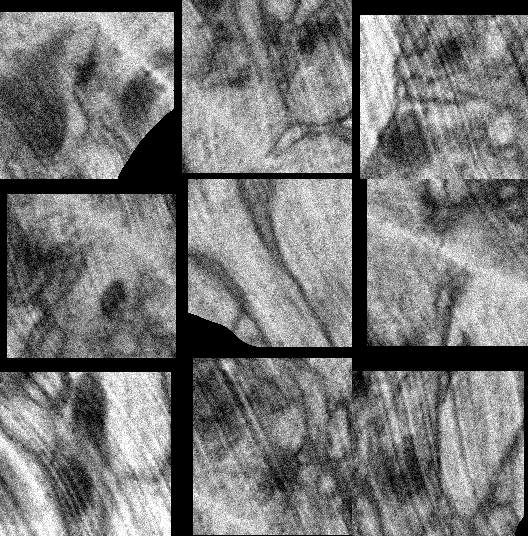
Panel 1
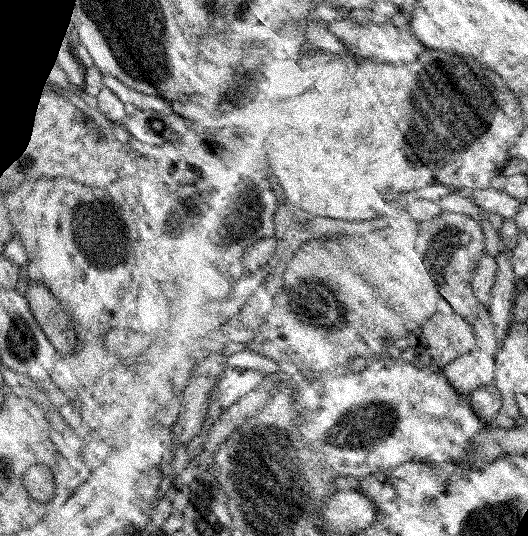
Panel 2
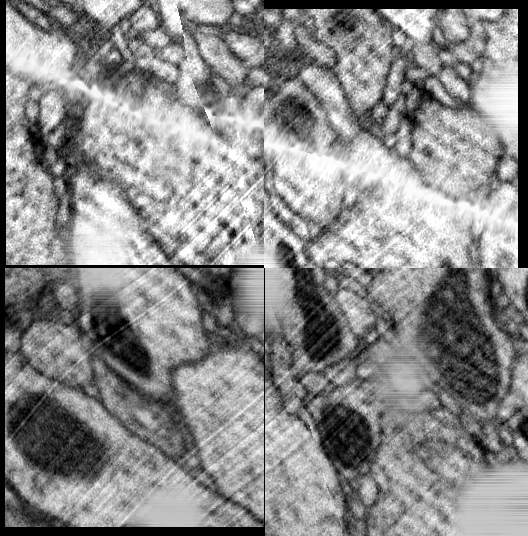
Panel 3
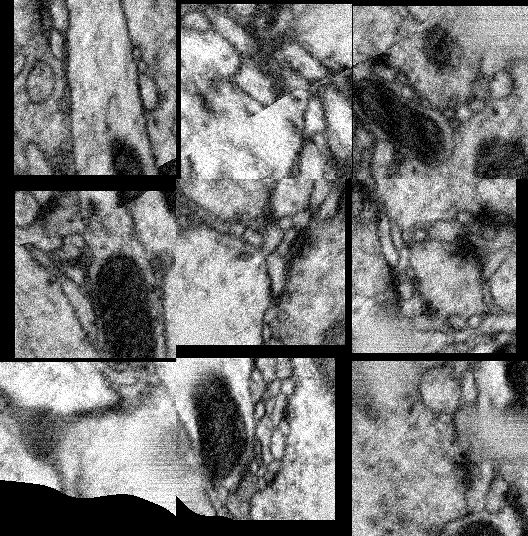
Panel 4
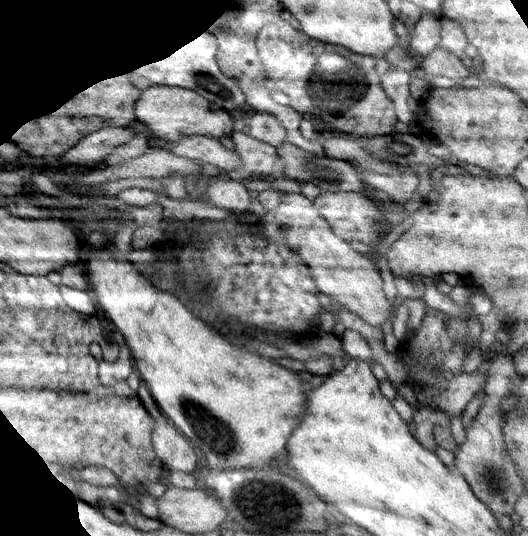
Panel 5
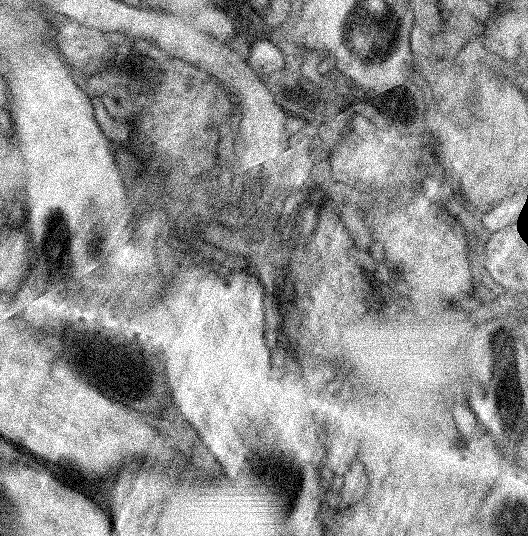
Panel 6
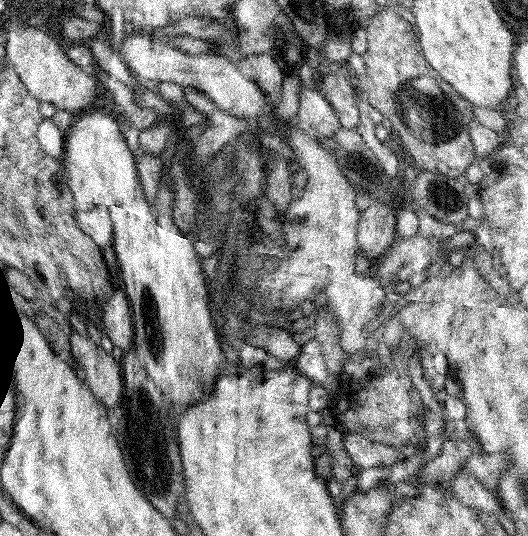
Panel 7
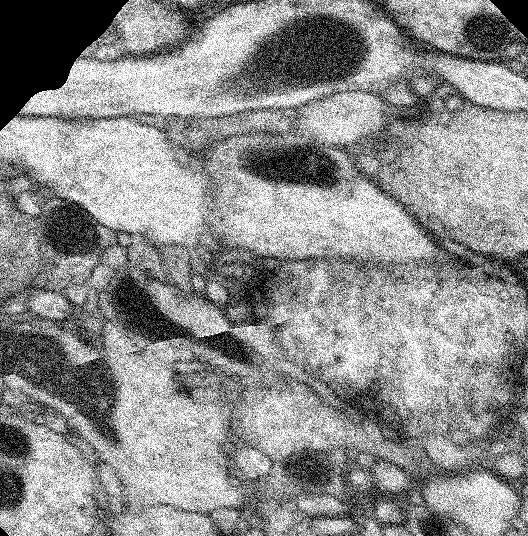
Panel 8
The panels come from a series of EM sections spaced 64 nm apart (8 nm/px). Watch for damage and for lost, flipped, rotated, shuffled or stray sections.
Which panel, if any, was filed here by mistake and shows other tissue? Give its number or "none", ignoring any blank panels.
2

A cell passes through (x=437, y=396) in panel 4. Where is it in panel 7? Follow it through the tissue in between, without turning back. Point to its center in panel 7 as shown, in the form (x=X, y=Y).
(x=469, y=492)

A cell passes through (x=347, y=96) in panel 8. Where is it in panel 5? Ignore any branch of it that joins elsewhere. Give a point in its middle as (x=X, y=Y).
(x=194, y=512)

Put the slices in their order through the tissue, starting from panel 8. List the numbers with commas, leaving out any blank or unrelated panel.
8, 3, 1, 5, 7, 6, 4

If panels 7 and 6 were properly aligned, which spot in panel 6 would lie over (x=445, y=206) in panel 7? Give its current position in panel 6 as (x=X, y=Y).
(x=405, y=116)

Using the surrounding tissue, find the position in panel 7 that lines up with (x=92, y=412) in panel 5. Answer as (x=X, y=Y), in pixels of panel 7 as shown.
(x=52, y=238)

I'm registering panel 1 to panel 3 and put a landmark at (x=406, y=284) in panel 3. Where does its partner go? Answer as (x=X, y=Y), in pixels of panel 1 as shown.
(x=6, y=35)

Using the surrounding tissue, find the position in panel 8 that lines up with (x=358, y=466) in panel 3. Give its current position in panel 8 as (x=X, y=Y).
(x=51, y=214)

